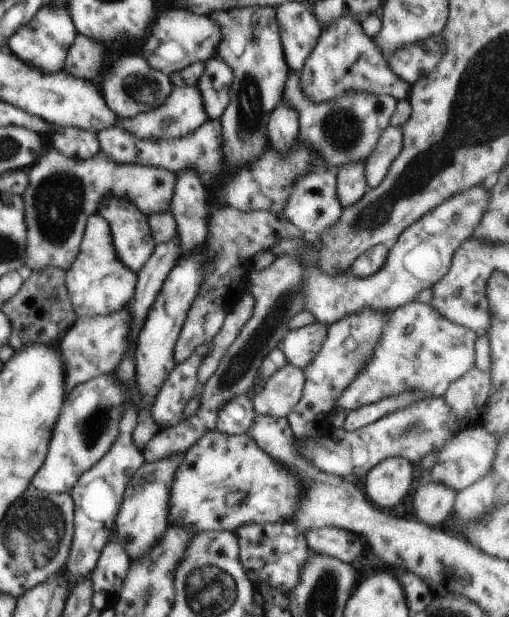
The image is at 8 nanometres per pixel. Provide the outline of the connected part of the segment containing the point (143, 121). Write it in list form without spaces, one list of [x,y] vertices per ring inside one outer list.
[[[197,86],[174,88],[167,101],[150,112],[140,113],[133,118],[118,119],[123,127],[138,138],[182,138],[191,135],[209,119],[204,108],[202,93]]]

